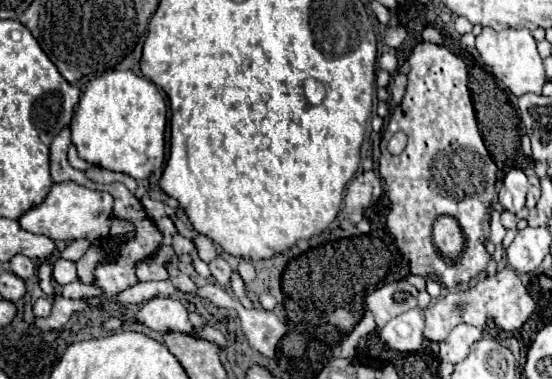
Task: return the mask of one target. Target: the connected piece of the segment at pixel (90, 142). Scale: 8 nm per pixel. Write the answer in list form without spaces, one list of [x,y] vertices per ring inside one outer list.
[[[108,69],[88,83],[70,131],[72,143],[84,161],[126,173],[132,179],[148,179],[166,161],[166,99],[146,77],[134,75],[132,70]]]

